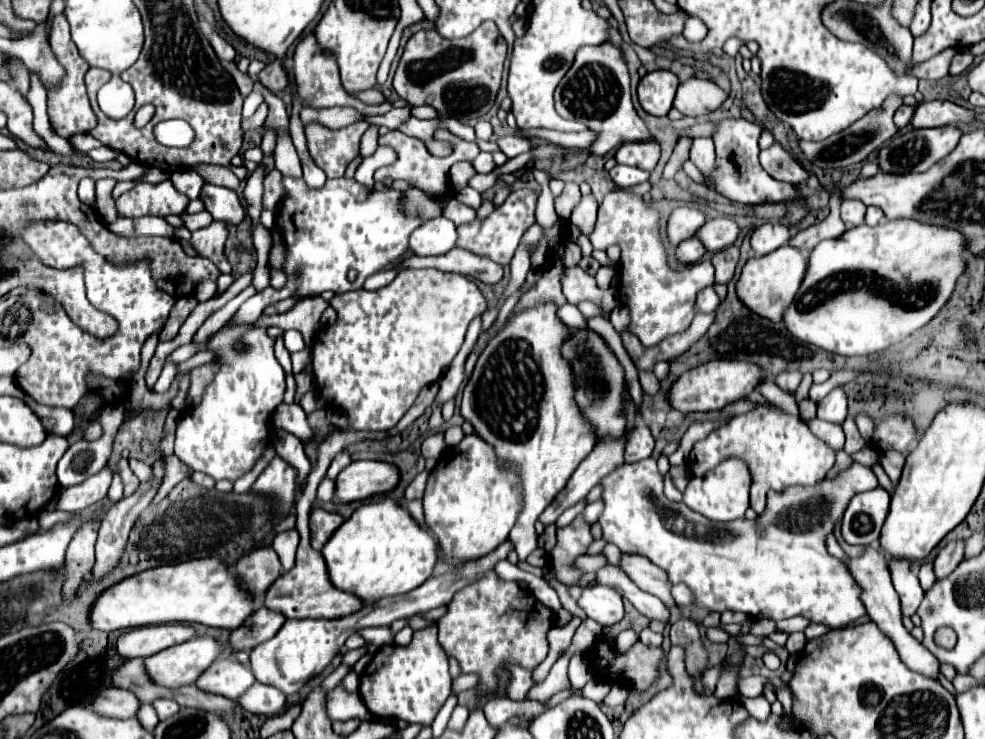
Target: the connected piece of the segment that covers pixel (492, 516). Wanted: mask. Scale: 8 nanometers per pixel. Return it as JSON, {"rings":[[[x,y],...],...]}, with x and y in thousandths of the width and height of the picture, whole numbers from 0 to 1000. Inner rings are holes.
{"rings":[[[474,589],[466,602],[454,605],[436,640],[429,689],[434,710],[446,729],[452,759],[466,765],[490,754],[515,732],[531,689],[531,656],[521,635],[507,629],[496,599],[486,594],[486,589]]]}

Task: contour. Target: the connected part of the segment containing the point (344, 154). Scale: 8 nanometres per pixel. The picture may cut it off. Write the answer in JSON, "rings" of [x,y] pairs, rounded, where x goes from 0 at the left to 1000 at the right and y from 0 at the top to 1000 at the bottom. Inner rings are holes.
{"rings":[[[362,164],[358,169],[352,169],[348,175],[334,175],[326,166],[314,166],[310,169],[310,185],[312,185],[312,199],[314,199],[314,210],[320,218],[322,226],[326,226],[332,237],[332,242],[338,240],[348,240],[352,223],[364,210],[364,188],[366,183],[373,177],[375,166],[373,164]]]}

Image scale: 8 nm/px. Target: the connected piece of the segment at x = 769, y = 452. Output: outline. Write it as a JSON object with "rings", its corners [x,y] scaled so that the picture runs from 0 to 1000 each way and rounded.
{"rings":[[[769,548],[766,553],[744,564],[738,575],[722,583],[716,594],[708,597],[699,616],[699,635],[706,645],[722,637],[732,621],[754,621],[764,643],[762,654],[762,689],[773,694],[781,662],[795,664],[803,656],[827,656],[848,629],[848,610],[827,591],[813,564],[801,562],[789,548]]]}

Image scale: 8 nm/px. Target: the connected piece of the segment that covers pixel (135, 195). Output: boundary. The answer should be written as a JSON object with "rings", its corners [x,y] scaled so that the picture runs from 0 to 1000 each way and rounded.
{"rings":[[[165,245],[159,250],[141,248],[133,258],[127,258],[118,269],[121,294],[145,294],[145,291],[161,291],[168,294],[172,288],[182,291],[190,283],[192,267],[182,261],[174,245]]]}

